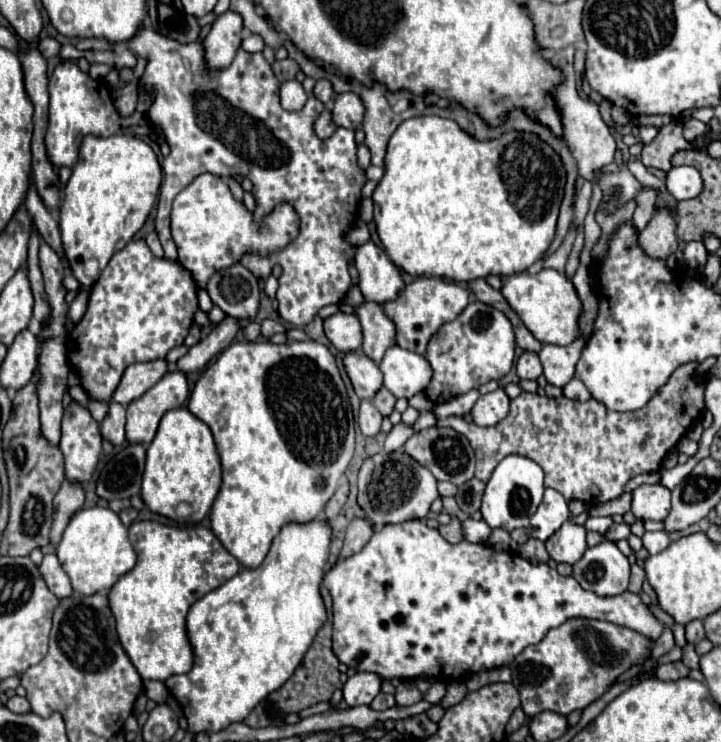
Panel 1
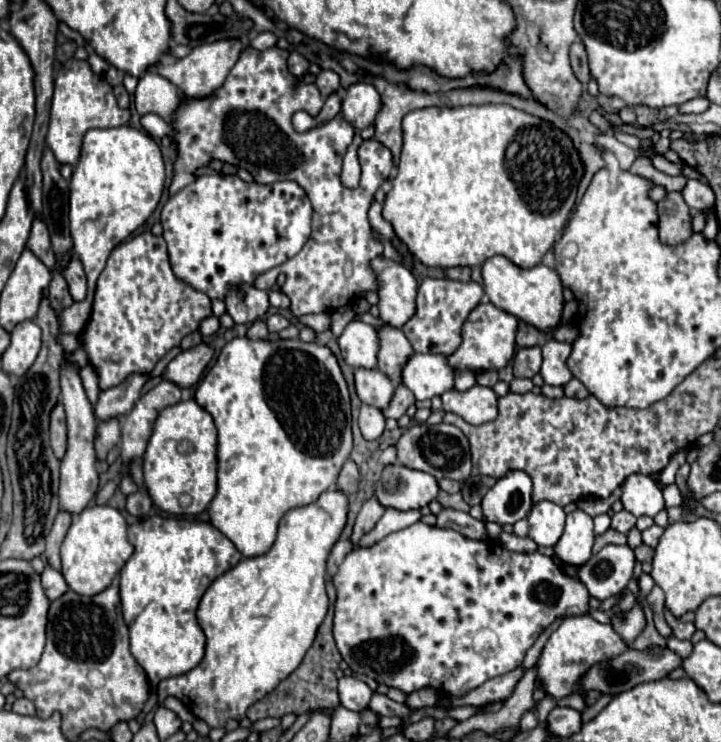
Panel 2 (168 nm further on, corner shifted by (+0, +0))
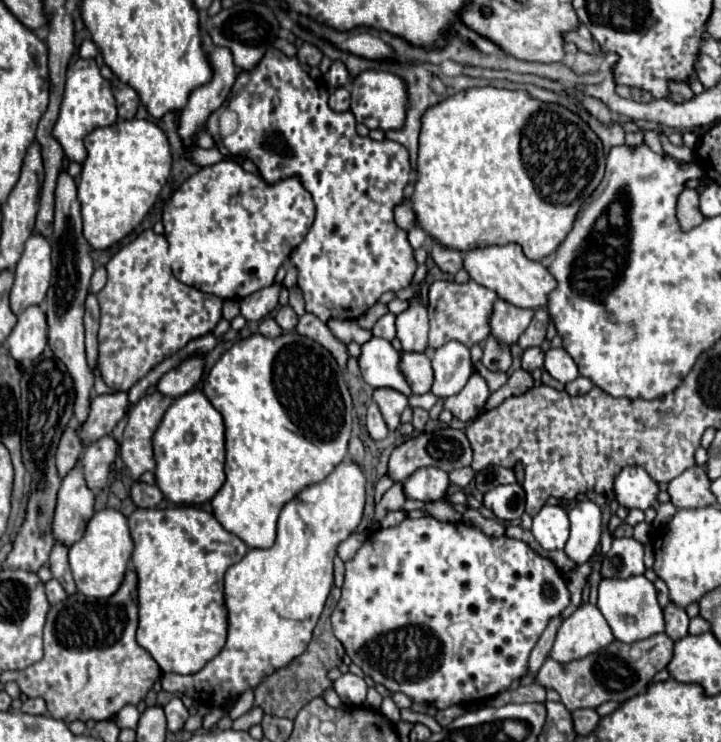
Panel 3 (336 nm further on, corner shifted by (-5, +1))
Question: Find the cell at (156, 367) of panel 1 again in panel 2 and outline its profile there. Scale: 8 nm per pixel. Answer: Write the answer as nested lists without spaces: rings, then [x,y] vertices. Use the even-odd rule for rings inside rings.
[[[131,374],[119,386],[103,390],[99,394],[97,404],[93,406],[95,418],[105,422],[109,418],[125,416],[133,408],[135,400],[141,396],[141,388],[143,388],[145,380],[147,380],[147,376],[143,376],[143,374]]]

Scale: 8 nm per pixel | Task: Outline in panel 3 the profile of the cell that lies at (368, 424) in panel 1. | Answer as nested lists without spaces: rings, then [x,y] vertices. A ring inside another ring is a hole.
[[[370,405],[368,407],[368,413],[366,413],[366,427],[368,427],[368,433],[372,439],[380,441],[388,435],[388,427],[386,427],[386,421],[378,409],[378,405]]]

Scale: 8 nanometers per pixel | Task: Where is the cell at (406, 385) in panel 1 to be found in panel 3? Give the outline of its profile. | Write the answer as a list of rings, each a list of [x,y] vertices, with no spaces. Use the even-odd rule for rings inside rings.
[[[448,341],[432,355],[434,383],[432,393],[436,397],[456,395],[474,373],[470,367],[470,351],[458,341]]]

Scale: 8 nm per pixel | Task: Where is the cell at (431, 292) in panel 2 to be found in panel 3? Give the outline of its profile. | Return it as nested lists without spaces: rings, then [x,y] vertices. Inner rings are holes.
[[[434,281],[428,289],[428,317],[430,317],[430,335],[428,351],[436,351],[448,341],[460,341],[466,347],[482,343],[488,337],[488,317],[496,301],[496,293],[478,285],[476,281],[456,283],[456,281]]]

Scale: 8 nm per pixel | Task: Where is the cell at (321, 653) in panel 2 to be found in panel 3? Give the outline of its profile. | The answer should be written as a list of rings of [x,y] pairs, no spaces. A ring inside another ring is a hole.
[[[332,587],[330,591],[330,597],[326,601],[326,607],[324,607],[324,613],[314,629],[314,637],[310,641],[310,645],[306,647],[306,651],[296,657],[286,669],[280,669],[276,671],[274,675],[266,677],[254,691],[254,705],[252,707],[260,707],[264,709],[266,715],[274,715],[274,717],[288,717],[288,719],[294,719],[298,715],[298,711],[310,703],[312,699],[316,697],[324,697],[324,693],[328,689],[332,689],[334,681],[328,677],[328,671],[334,669],[334,667],[340,667],[342,665],[342,657],[344,657],[344,647],[342,643],[334,637],[332,633],[332,625],[330,625],[330,615],[336,607],[340,599],[340,589],[338,587]]]

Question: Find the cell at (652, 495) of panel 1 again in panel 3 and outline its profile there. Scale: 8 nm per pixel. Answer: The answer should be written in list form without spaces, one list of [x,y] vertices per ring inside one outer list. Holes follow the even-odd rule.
[[[626,467],[614,479],[614,493],[626,509],[646,511],[658,505],[658,483],[642,467]]]

